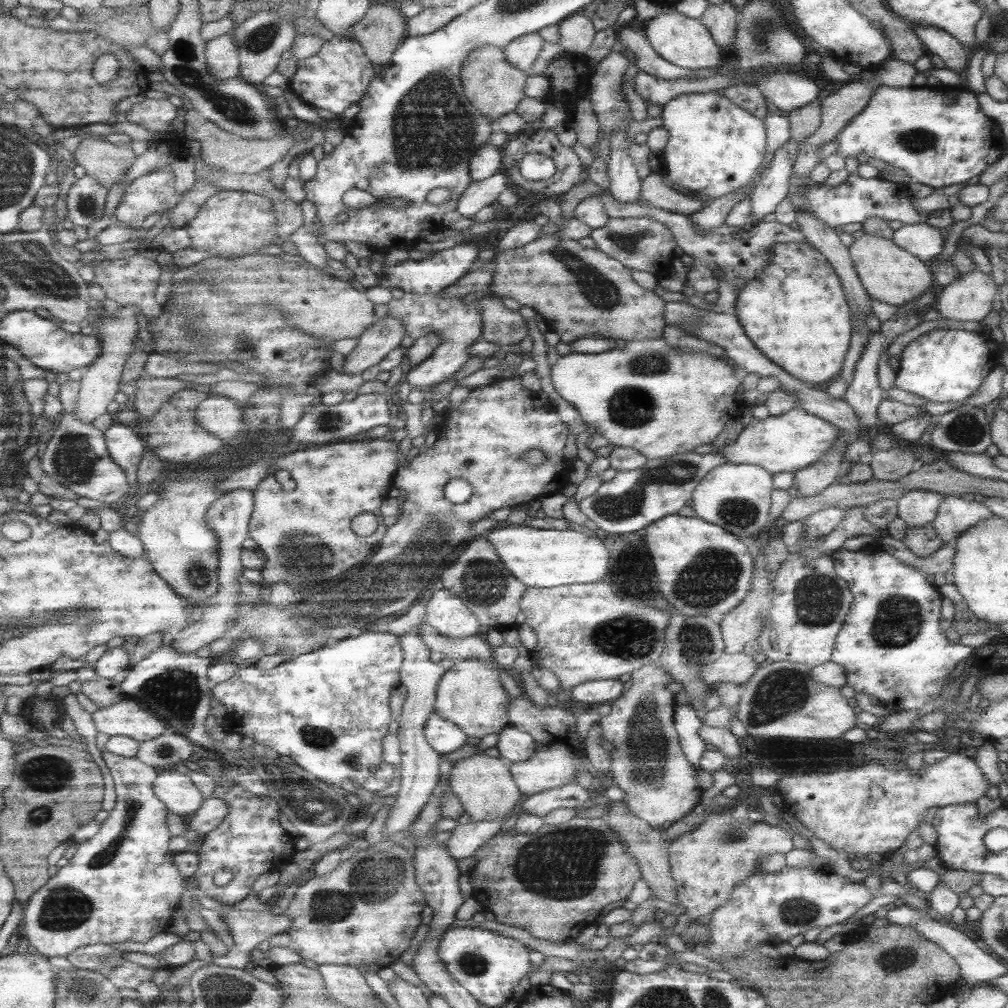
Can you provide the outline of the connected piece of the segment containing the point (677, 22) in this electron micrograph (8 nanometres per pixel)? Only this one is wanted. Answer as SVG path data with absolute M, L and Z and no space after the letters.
M678 11L660 13L656 18L649 20L644 25L645 35L651 48L664 60L680 68L702 71L703 69L717 68L722 62L724 54L716 41L712 38L708 29L701 21L684 16Z

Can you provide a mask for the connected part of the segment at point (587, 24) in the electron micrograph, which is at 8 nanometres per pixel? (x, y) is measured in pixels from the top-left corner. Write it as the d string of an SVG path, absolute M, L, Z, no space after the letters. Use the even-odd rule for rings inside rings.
M583 12L570 15L559 23L560 47L565 53L584 55L596 32L593 22Z

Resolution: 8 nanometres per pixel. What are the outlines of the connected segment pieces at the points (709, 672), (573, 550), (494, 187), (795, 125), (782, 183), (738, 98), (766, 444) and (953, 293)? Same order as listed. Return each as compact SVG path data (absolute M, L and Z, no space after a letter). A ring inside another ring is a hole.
M723 652L712 664L706 664L700 670L704 685L715 687L718 684L738 684L743 687L758 670L759 665L754 656L745 653Z
M525 524L489 531L485 538L494 545L508 572L524 586L552 588L562 584L590 584L607 574L609 553L598 534L588 536L574 530L538 530Z
M502 170L485 178L484 181L473 182L470 190L460 200L457 211L465 217L473 218L484 206L497 201L500 192L509 187L511 186L508 178Z
M817 97L810 104L790 112L790 138L794 142L802 142L816 132L821 124L821 109L821 98Z
M783 146L775 152L775 157L752 190L750 205L755 220L762 221L766 214L775 212L778 204L788 198L792 190L790 183L792 171L792 161Z
M738 81L724 89L724 97L732 104L750 112L752 116L764 121L769 114L767 100L760 93L760 90L754 86L754 83Z
M798 407L780 416L753 420L740 430L736 439L717 450L730 464L753 464L772 474L793 472L806 468L833 445L837 428L820 417L812 416Z
M975 267L945 286L933 306L946 320L983 322L993 309L992 301L997 296L997 290L992 275Z

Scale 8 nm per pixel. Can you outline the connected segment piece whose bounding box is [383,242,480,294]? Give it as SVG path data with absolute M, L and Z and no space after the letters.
M460 243L455 247L443 249L424 260L409 259L387 269L383 281L388 287L401 288L406 293L437 293L443 292L453 284L462 280L475 266L478 258L476 243Z

